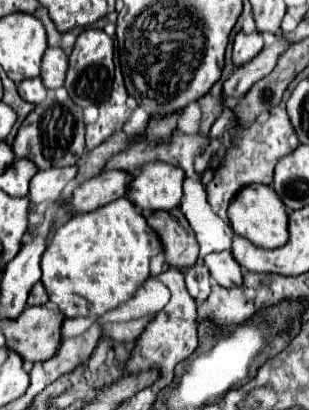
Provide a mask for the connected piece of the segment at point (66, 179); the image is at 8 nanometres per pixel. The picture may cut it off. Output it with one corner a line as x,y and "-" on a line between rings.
62,167
62,169
44,169
38,171
30,181
30,201
40,205
44,201
58,201
64,187
76,177
78,167

